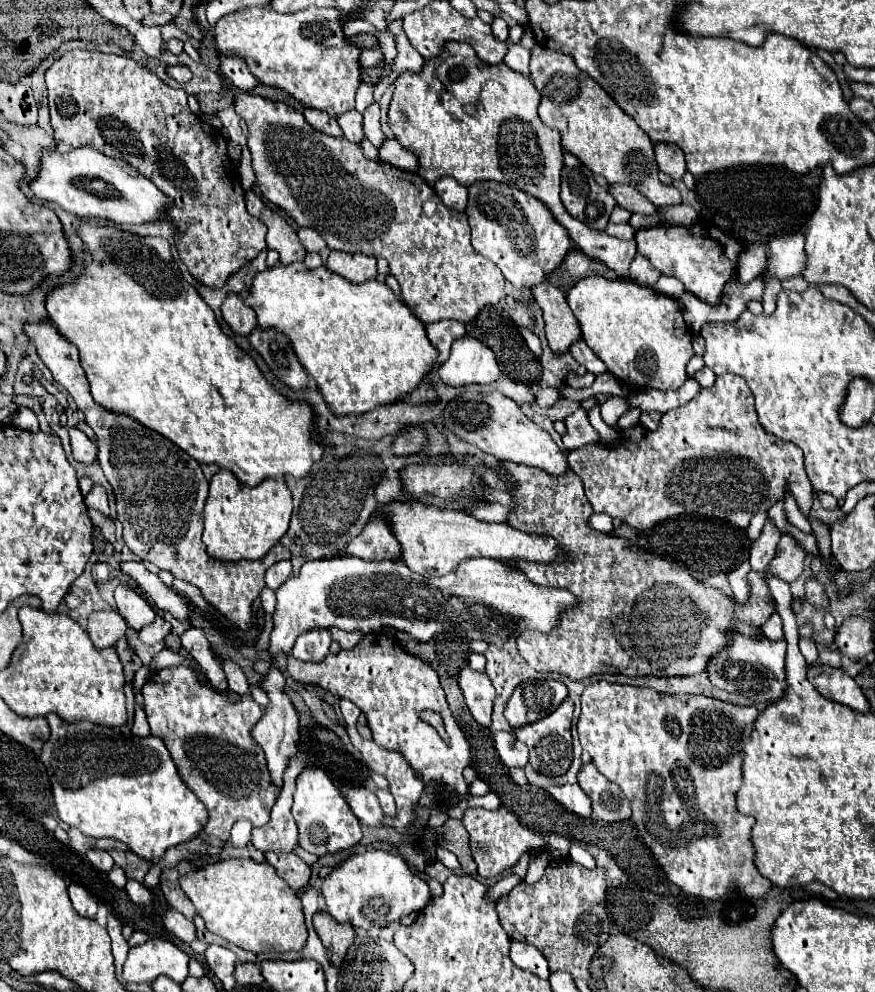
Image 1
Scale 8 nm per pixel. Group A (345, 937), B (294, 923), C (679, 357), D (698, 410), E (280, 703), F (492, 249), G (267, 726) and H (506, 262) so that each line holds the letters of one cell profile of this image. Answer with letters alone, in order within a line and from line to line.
A
B
C
D
E G
F H

